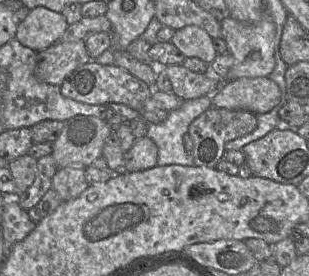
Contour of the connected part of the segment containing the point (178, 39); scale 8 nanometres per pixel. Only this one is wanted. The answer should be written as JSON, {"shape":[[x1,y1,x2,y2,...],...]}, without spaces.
{"shape":[[196,25,185,26,175,30,171,43,187,58,198,58,211,64,217,53,213,46,213,38]]}

